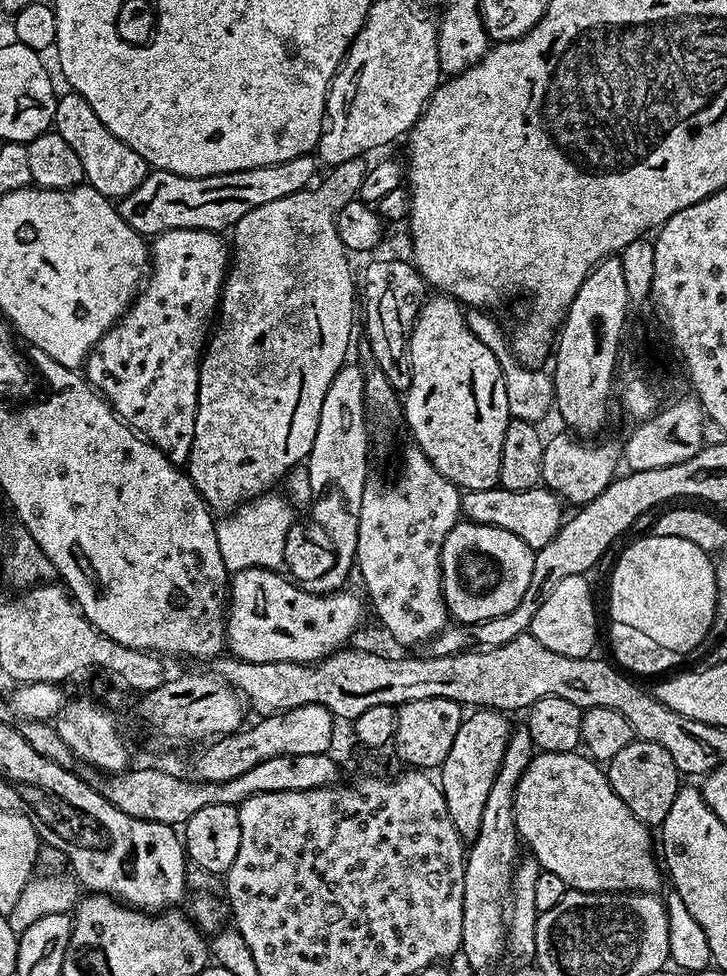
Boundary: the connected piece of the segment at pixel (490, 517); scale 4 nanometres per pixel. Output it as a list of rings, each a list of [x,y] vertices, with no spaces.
[[[489,486],[487,488],[473,488],[465,491],[462,496],[462,512],[469,516],[479,526],[510,530],[510,534],[518,534],[522,542],[526,542],[532,549],[546,546],[556,537],[556,532],[562,523],[560,516],[561,497],[544,486],[521,488],[519,492],[503,486]]]

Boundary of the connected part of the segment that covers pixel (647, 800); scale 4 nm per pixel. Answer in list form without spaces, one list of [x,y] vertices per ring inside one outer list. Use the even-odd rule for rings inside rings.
[[[633,738],[618,750],[618,754],[614,754],[612,760],[607,761],[606,775],[614,794],[626,802],[634,818],[649,826],[663,825],[682,787],[682,773],[674,766],[674,758],[670,758],[666,746],[639,738]]]

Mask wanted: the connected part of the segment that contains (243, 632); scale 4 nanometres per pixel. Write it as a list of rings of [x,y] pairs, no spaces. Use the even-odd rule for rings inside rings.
[[[270,568],[231,573],[226,605],[226,648],[246,662],[314,664],[341,651],[356,632],[366,604],[349,590],[331,594],[306,592],[287,575]]]

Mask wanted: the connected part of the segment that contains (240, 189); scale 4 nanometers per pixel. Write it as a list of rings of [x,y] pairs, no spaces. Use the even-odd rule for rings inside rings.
[[[309,154],[250,170],[223,172],[217,176],[179,176],[173,172],[152,170],[138,190],[118,201],[118,211],[120,217],[145,238],[155,238],[170,230],[223,233],[250,214],[250,210],[258,210],[258,206],[266,206],[266,202],[278,202],[278,198],[305,191],[317,179],[316,168],[317,157]]]

